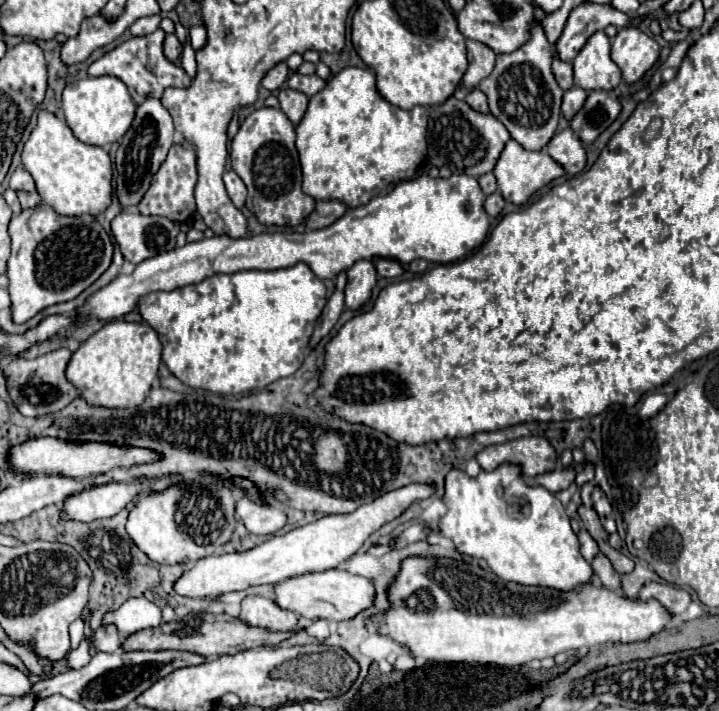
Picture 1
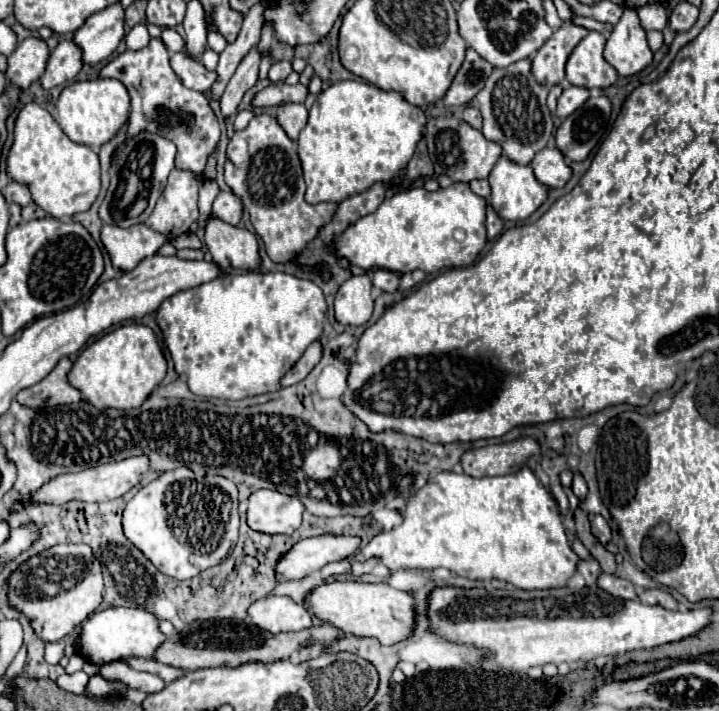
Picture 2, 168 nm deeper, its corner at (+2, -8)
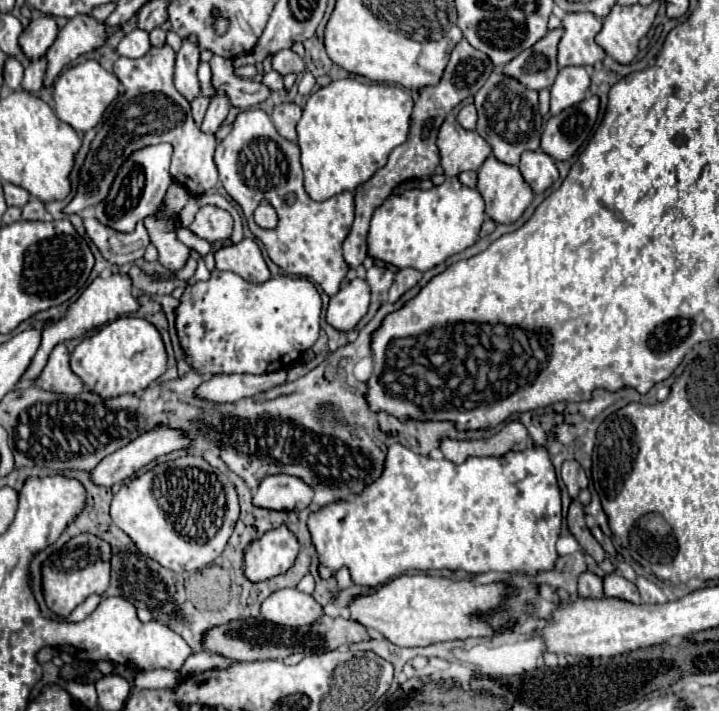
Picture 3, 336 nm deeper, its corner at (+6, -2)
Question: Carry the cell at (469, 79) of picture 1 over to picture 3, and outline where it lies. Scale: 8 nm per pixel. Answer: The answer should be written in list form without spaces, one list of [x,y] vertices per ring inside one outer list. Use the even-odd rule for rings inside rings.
[[[464,38],[462,42],[458,42],[458,46],[454,46],[454,50],[450,52],[450,60],[448,66],[444,70],[442,80],[436,86],[424,86],[420,90],[420,98],[414,104],[414,112],[412,112],[412,122],[410,122],[410,130],[408,130],[408,138],[404,144],[400,144],[398,148],[392,150],[388,164],[384,168],[380,168],[368,182],[364,182],[362,186],[358,186],[354,190],[356,196],[356,220],[350,228],[348,238],[344,240],[344,260],[356,268],[364,262],[366,254],[368,254],[368,246],[366,246],[366,234],[370,228],[370,218],[374,214],[374,210],[378,206],[382,206],[382,202],[392,194],[394,186],[398,186],[404,180],[414,180],[414,178],[430,178],[436,170],[438,162],[438,146],[436,146],[436,138],[438,138],[438,126],[442,126],[442,122],[446,120],[446,116],[466,98],[474,96],[482,84],[486,82],[486,78],[490,76],[490,72],[494,70],[494,64],[490,62],[490,58],[486,54],[482,54],[480,50],[476,50],[474,46],[470,46]]]

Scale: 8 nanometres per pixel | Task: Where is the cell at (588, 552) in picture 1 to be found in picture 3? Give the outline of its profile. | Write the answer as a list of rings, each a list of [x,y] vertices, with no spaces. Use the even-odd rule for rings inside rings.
[[[584,572],[580,576],[580,582],[578,582],[578,596],[582,596],[582,598],[604,598],[602,580],[592,572]]]

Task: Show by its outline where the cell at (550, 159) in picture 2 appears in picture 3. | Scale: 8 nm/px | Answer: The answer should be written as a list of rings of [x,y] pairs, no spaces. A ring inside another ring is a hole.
[[[542,150],[536,152],[524,152],[518,164],[524,180],[530,184],[530,188],[538,194],[550,188],[558,180],[558,168],[554,160],[544,154]]]

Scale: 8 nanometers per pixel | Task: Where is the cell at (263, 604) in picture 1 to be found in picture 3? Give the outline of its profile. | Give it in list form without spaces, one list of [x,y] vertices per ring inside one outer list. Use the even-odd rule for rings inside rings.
[[[284,588],[262,602],[262,616],[274,624],[298,628],[322,618],[324,610],[310,594],[296,588]]]

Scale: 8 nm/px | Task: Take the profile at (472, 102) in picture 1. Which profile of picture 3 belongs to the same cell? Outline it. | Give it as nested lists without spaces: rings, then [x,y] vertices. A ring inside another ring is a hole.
[[[466,104],[460,112],[458,112],[458,122],[462,128],[466,130],[474,130],[476,128],[476,108],[474,104]]]

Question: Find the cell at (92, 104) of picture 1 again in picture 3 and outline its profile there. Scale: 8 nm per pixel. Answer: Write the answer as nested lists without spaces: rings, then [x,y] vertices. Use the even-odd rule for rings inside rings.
[[[86,60],[86,62],[80,62],[72,68],[68,68],[54,84],[54,102],[56,102],[56,116],[70,124],[76,132],[86,132],[90,128],[94,128],[106,106],[118,96],[118,78],[104,70],[96,60]]]

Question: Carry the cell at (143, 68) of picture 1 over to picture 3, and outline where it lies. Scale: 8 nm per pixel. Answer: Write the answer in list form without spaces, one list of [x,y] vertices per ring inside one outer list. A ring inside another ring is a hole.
[[[170,46],[152,48],[144,58],[118,58],[114,64],[114,74],[124,86],[120,100],[120,110],[116,116],[110,116],[108,122],[100,126],[96,132],[90,150],[80,166],[78,188],[74,198],[62,210],[64,214],[80,214],[86,208],[94,208],[98,202],[106,198],[110,186],[114,184],[114,174],[118,174],[122,162],[134,152],[142,150],[142,146],[152,146],[160,142],[172,144],[172,178],[186,186],[186,190],[194,196],[206,194],[218,182],[218,170],[214,164],[216,138],[214,134],[204,134],[192,120],[190,102],[174,88],[172,70],[174,70],[174,50]]]

